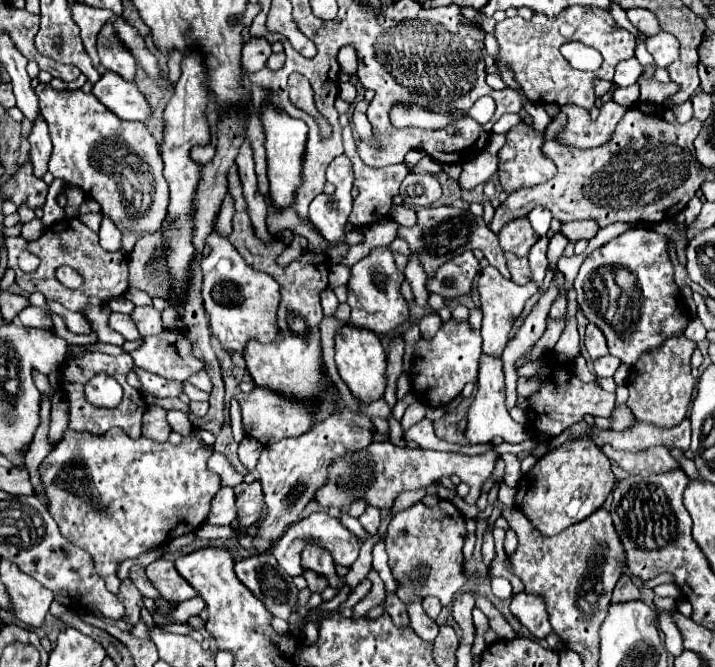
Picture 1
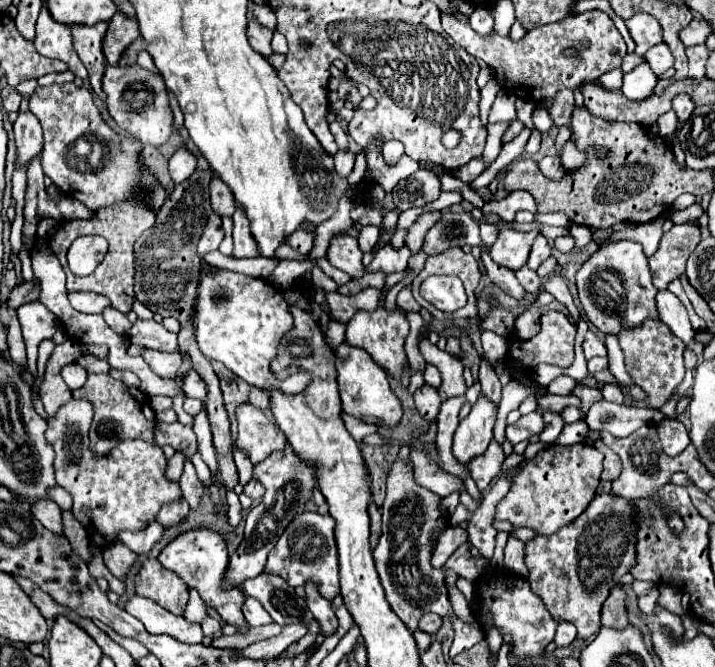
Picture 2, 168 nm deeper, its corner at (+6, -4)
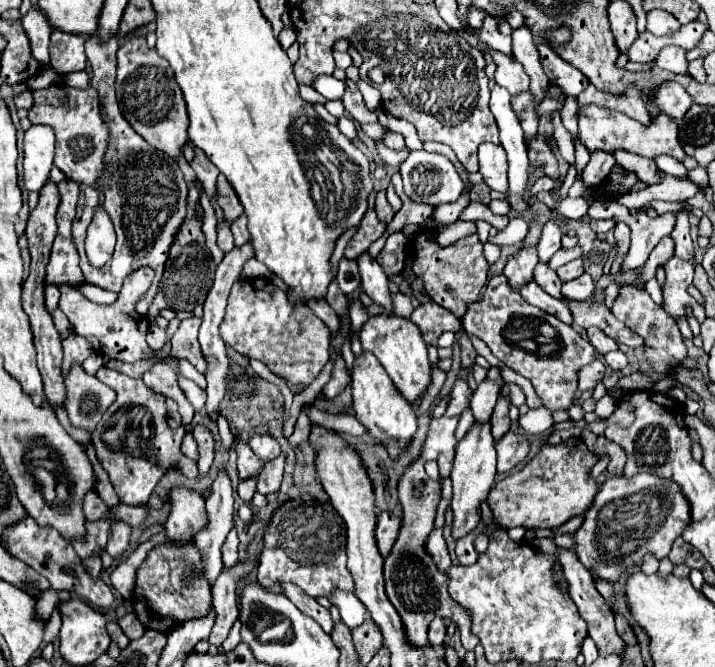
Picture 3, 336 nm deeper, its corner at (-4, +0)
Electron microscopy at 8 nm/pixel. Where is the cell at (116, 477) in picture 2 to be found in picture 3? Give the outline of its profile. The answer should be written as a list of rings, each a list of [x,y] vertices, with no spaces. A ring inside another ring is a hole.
[[[75,363],[67,377],[67,401],[65,409],[69,413],[69,421],[77,427],[85,427],[87,431],[95,429],[95,419],[107,411],[107,407],[115,401],[115,391],[101,383],[95,375],[85,373],[81,363]]]

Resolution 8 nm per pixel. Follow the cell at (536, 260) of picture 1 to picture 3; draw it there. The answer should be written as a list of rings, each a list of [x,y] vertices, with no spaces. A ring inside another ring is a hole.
[[[555,219],[547,221],[545,227],[543,227],[543,235],[541,235],[541,241],[537,245],[537,255],[541,261],[549,261],[551,255],[561,249],[561,237],[563,237],[563,231],[559,227],[559,223]]]

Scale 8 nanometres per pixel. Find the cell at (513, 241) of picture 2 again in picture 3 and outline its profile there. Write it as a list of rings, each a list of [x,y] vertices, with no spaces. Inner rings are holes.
[[[533,247],[521,249],[515,255],[511,255],[503,269],[503,275],[509,281],[509,287],[513,291],[519,291],[519,287],[523,283],[533,281],[533,269],[537,263],[539,263],[539,257],[537,257],[537,249],[533,249]]]

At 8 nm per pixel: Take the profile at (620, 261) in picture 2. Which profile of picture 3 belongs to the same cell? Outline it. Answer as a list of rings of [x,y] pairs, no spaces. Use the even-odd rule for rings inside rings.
[[[647,213],[629,215],[625,221],[631,229],[631,249],[623,261],[623,271],[641,267],[655,245],[665,237],[671,235],[675,227],[675,213],[663,213],[659,217],[649,217]]]

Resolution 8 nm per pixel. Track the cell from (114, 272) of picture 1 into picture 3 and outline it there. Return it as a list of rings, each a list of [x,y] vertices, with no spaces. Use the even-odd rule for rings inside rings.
[[[97,35],[87,37],[85,41],[85,53],[91,63],[91,85],[99,93],[99,105],[103,121],[109,127],[109,145],[103,157],[103,179],[99,187],[83,187],[79,185],[79,203],[77,203],[77,217],[73,223],[73,239],[77,245],[77,251],[81,255],[81,269],[85,275],[85,281],[91,285],[97,285],[101,289],[117,293],[129,273],[133,273],[139,267],[151,267],[155,271],[155,281],[151,291],[137,303],[139,313],[147,313],[155,291],[159,287],[159,279],[165,271],[167,263],[167,251],[171,249],[171,239],[175,239],[175,231],[183,225],[183,219],[187,217],[187,183],[183,179],[183,173],[177,165],[177,159],[171,159],[157,147],[151,147],[135,129],[129,127],[129,123],[123,119],[117,99],[115,99],[115,67],[117,67],[117,53],[119,43],[117,37],[109,39],[109,43],[99,43]],[[97,195],[105,195],[105,209],[115,225],[117,231],[117,247],[113,257],[101,265],[91,267],[89,259],[85,255],[85,233],[93,219],[93,211],[99,203]]]

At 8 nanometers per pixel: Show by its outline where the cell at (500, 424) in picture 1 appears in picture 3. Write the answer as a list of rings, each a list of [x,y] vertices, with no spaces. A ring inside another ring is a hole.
[[[475,423],[473,429],[465,435],[465,439],[457,443],[457,455],[455,455],[453,471],[451,471],[451,481],[453,481],[453,497],[451,497],[453,527],[451,527],[451,535],[455,541],[477,529],[477,525],[481,521],[481,513],[479,513],[481,503],[487,499],[487,493],[489,493],[489,489],[495,481],[495,475],[497,475],[495,461],[497,461],[497,451],[495,451],[495,439],[491,437],[489,423],[485,423],[485,425]]]

